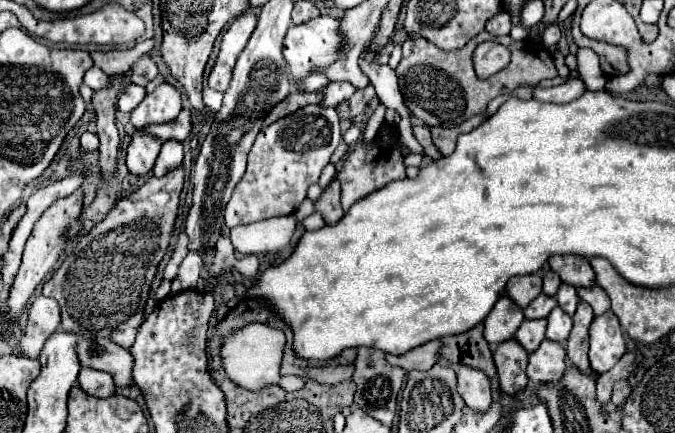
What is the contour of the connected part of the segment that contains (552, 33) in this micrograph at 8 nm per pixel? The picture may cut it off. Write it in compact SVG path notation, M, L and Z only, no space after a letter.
M549 24L549 26L545 26L541 40L543 40L545 46L551 46L551 44L557 44L559 42L559 36L561 36L559 26L557 24Z

